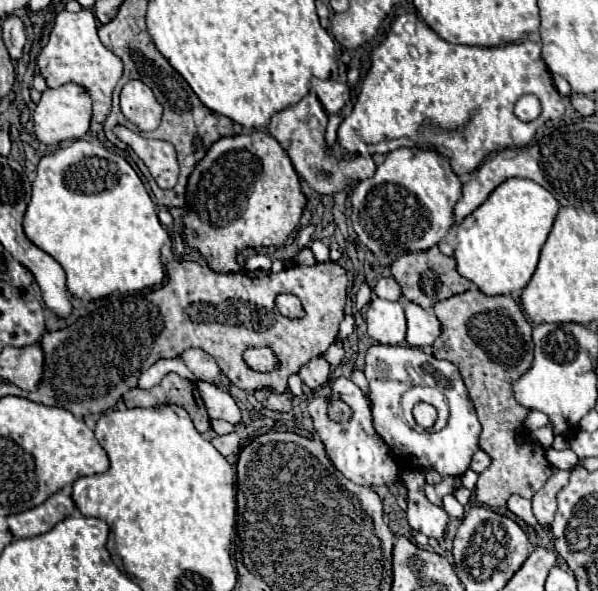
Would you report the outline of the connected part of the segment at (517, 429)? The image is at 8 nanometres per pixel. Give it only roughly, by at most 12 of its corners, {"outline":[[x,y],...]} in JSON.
{"outline":[[477,287],[439,301],[437,359],[461,371],[491,465],[475,499],[507,509],[553,473],[517,441],[531,323]]}

